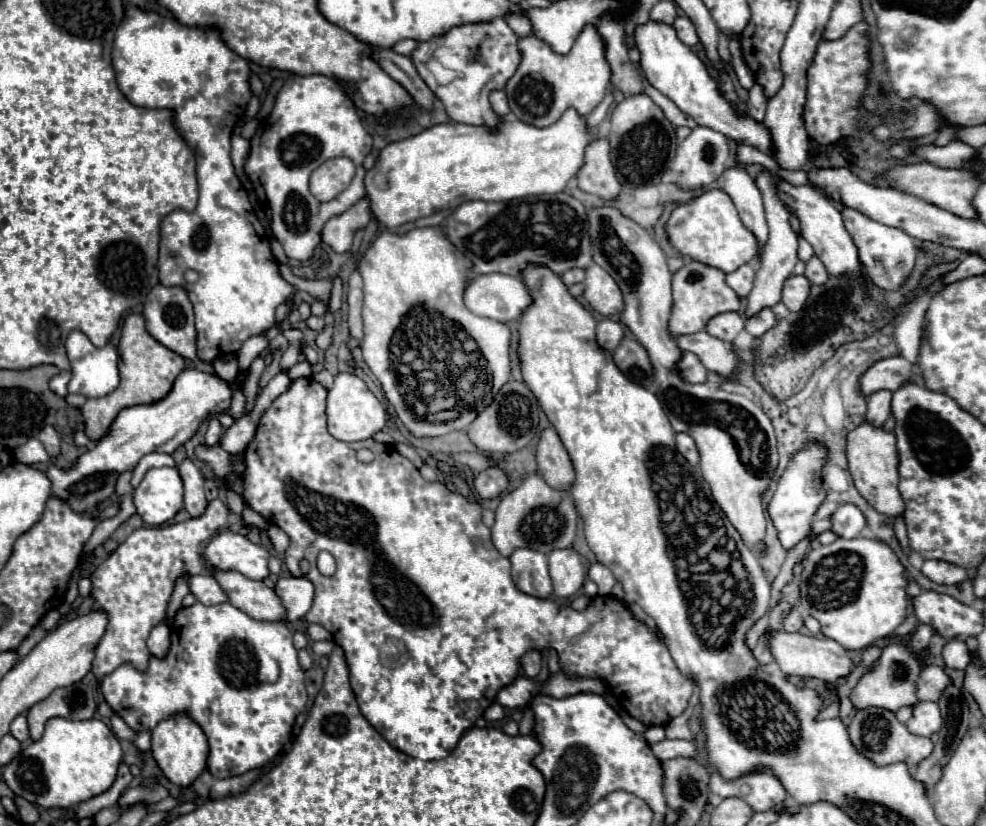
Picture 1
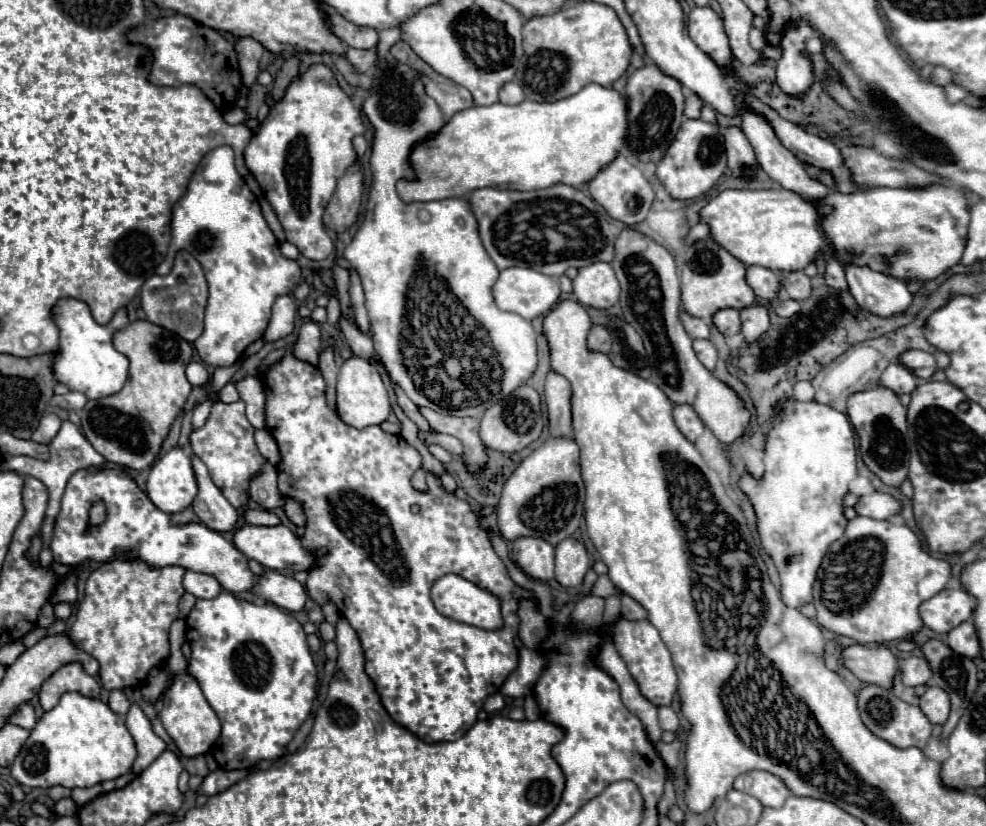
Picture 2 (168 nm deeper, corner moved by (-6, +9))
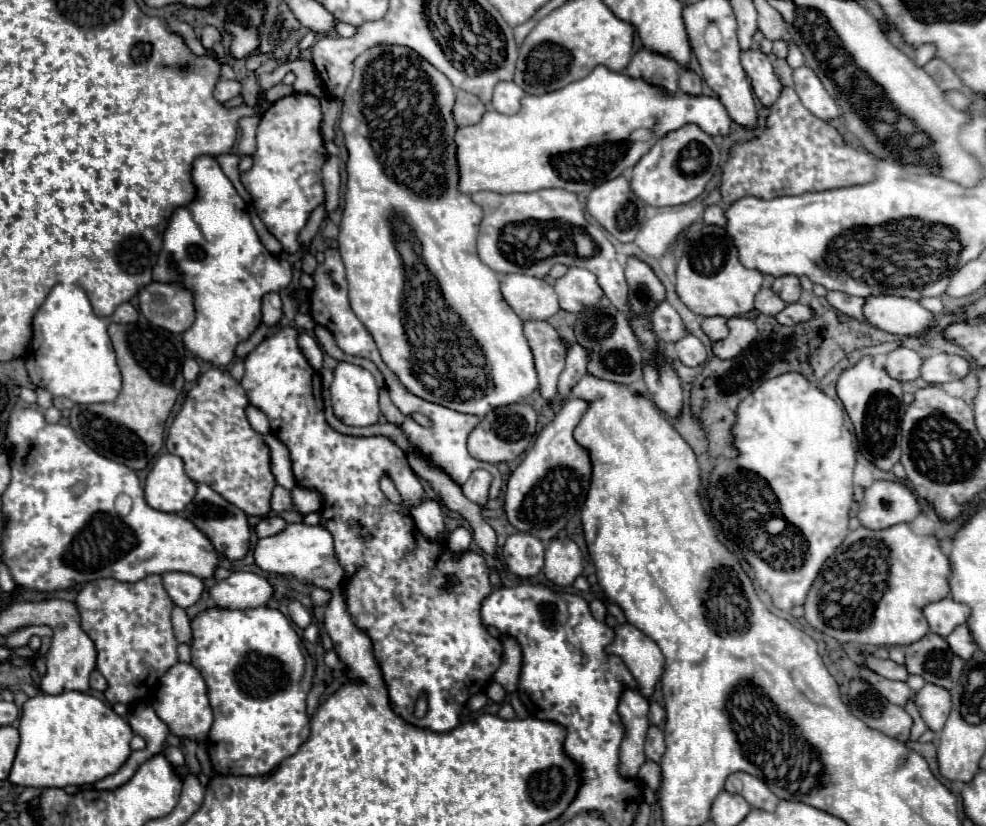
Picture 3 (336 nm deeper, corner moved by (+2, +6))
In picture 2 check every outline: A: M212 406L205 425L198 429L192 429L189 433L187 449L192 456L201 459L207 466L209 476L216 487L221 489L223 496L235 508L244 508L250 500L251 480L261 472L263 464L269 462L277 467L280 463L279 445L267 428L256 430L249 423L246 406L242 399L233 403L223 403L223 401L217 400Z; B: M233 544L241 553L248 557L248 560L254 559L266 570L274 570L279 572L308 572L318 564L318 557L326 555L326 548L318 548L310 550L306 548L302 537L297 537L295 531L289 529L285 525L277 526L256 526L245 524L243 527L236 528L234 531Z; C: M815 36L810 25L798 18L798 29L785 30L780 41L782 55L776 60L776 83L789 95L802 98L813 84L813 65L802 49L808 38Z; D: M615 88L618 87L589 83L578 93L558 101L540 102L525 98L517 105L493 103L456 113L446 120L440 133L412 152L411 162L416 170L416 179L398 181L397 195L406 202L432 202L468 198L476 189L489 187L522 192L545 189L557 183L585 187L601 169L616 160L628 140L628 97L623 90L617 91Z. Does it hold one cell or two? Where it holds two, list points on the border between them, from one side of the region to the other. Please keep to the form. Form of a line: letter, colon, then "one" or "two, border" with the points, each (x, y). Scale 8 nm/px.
A: two, border (256, 430), (253, 434), (256, 447), (267, 461)
B: one
C: one
D: one

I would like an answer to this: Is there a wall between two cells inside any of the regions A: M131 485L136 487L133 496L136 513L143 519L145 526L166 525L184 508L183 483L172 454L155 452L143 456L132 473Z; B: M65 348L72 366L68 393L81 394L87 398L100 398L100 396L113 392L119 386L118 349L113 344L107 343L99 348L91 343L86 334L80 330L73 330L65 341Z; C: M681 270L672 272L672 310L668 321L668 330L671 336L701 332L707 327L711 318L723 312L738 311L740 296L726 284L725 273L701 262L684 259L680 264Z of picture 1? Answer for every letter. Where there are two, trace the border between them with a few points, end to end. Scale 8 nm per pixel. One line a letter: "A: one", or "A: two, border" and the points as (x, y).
A: two, border (175, 467), (151, 467), (135, 486)
B: one
C: one

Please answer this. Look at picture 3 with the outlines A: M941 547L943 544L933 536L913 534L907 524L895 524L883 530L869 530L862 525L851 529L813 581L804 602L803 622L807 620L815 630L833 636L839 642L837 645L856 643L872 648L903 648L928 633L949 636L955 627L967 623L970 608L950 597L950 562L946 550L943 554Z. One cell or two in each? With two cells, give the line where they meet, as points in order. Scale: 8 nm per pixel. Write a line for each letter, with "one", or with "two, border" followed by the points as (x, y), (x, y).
A: two, border (949, 597), (927, 603), (921, 609), (922, 616), (926, 620), (930, 632)

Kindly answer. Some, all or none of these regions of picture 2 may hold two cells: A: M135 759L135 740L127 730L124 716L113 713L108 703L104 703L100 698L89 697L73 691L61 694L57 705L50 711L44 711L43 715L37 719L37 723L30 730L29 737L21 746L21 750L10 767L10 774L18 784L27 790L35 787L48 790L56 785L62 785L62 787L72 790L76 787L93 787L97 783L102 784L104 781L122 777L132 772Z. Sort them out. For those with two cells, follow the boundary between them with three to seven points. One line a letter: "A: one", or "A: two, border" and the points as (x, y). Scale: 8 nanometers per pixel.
A: one

